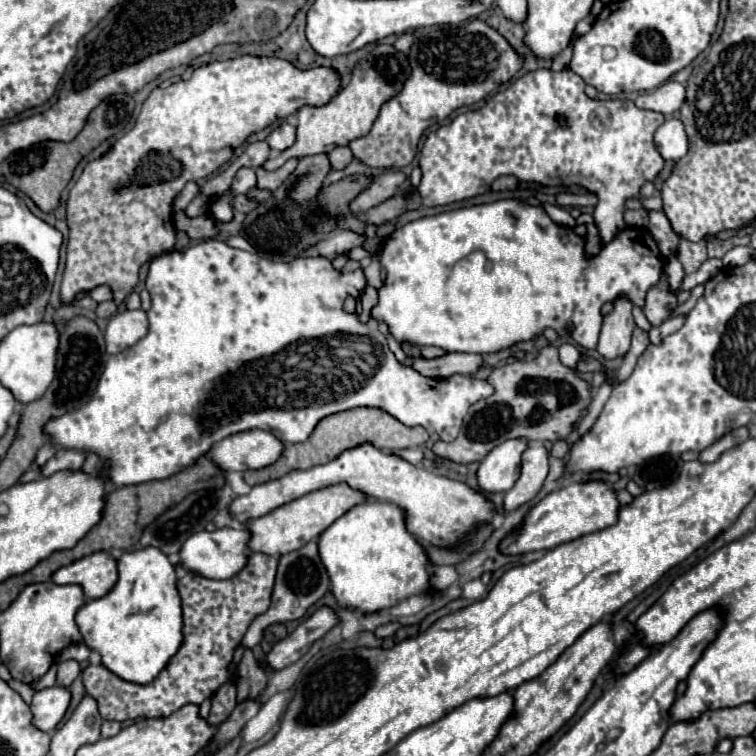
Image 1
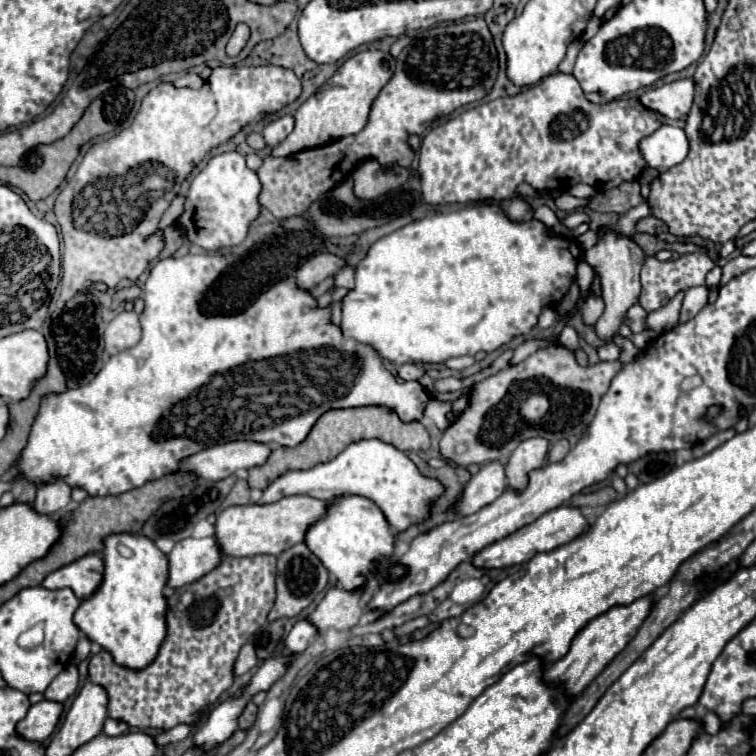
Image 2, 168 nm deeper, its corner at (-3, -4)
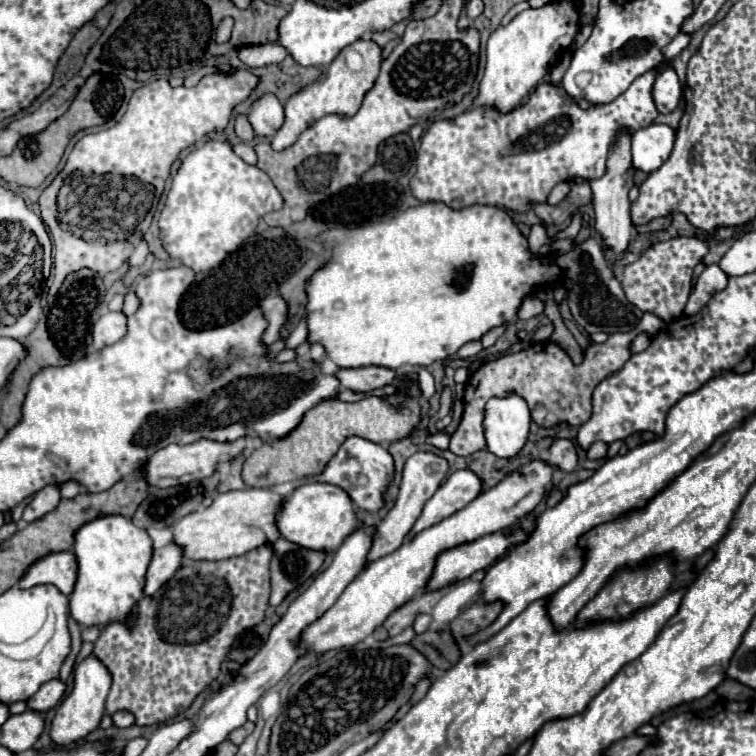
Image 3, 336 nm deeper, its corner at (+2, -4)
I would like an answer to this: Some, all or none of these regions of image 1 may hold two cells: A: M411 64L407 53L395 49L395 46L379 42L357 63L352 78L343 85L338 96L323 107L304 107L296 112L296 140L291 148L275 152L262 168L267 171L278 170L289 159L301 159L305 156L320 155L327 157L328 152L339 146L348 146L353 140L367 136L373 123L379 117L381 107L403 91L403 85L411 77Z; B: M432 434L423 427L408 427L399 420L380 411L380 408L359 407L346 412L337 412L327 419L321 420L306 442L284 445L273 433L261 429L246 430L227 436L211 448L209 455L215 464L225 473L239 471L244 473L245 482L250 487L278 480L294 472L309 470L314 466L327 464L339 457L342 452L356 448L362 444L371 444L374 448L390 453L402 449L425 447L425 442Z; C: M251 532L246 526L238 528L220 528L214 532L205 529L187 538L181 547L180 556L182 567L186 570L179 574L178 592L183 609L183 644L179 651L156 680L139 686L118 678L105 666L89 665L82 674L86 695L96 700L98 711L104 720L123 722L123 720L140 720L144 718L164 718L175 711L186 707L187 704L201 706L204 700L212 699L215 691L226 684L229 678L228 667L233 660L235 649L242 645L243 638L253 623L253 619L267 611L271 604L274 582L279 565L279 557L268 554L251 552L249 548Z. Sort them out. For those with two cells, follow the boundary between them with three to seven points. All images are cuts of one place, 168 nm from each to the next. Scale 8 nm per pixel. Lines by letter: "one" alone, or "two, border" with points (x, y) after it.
A: one
B: two, border (285, 445), (282, 453), (273, 463), (260, 469), (251, 469), (243, 472)
C: two, border (251, 552), (246, 566), (227, 579), (214, 579), (190, 570), (186, 571)

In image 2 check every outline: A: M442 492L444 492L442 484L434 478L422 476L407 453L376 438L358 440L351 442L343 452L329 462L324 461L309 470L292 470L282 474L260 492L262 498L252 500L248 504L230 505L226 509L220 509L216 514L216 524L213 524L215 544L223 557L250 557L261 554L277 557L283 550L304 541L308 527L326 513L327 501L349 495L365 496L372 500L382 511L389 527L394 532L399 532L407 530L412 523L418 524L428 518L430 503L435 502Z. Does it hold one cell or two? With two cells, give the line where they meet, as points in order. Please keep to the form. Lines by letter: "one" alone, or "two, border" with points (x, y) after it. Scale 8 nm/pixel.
A: two, border (255, 501), (258, 503), (268, 503), (284, 495), (293, 494), (310, 495), (326, 501)

